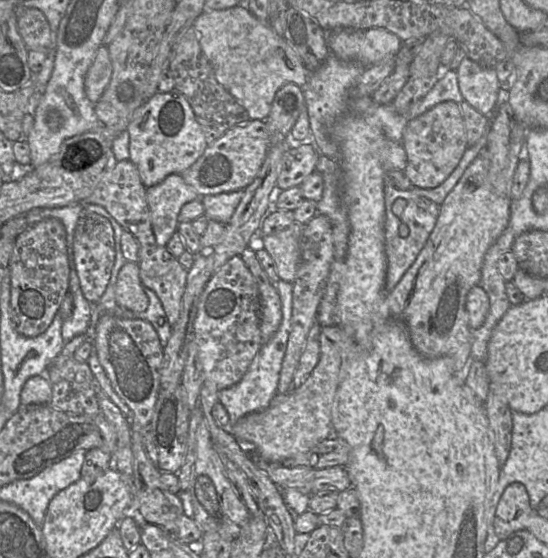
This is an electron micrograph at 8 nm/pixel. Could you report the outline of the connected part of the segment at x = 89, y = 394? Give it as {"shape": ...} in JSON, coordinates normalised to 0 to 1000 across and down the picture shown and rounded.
{"shape":[[[109,633],[89,651],[77,674],[95,695],[91,728],[141,744],[186,742],[173,703],[173,676],[157,649]]]}

